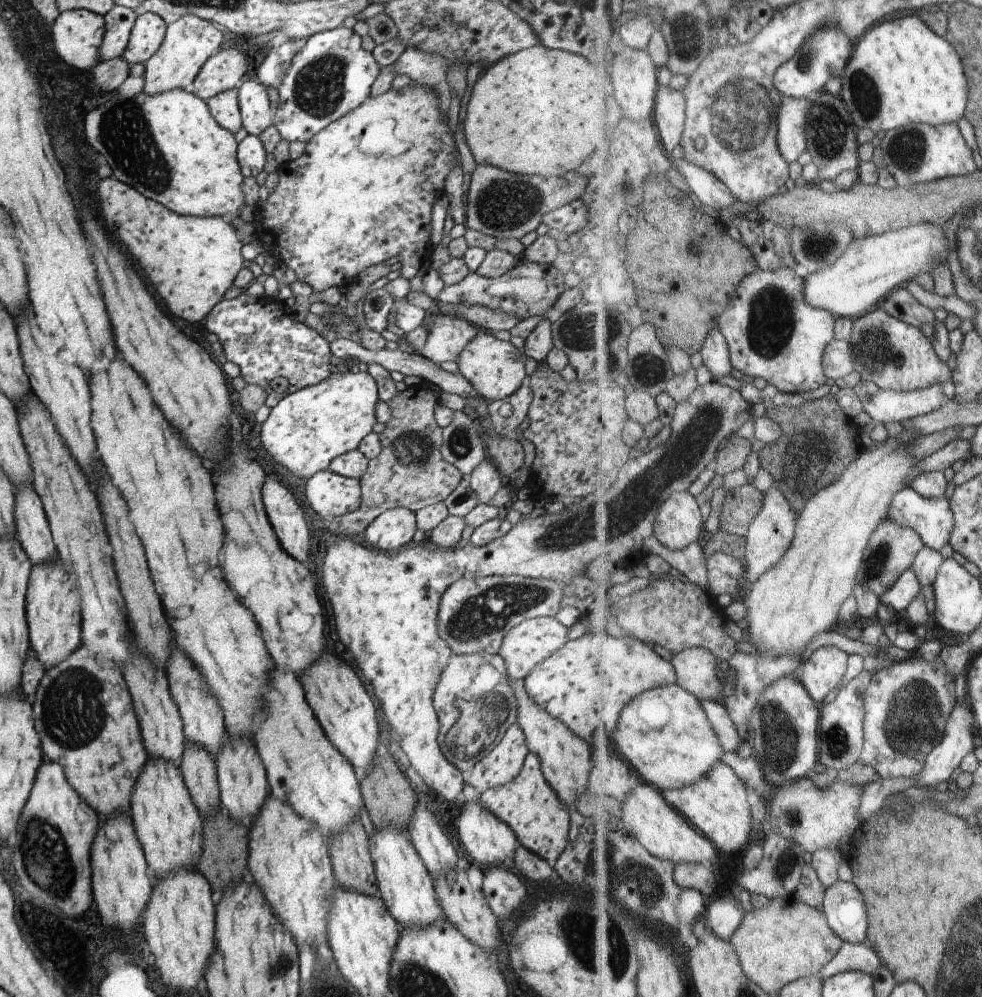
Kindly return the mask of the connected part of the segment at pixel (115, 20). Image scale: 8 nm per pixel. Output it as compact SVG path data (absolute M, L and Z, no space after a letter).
M114 5L114 8L103 17L106 32L100 44L100 54L98 54L100 61L110 60L124 54L137 14L134 9L124 5Z

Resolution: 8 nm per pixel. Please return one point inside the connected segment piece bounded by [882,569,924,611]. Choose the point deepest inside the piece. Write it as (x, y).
(909, 587)

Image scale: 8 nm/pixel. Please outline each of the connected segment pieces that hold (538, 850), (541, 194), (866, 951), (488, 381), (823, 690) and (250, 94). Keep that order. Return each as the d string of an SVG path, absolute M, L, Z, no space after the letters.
M529 752L514 780L480 794L480 804L514 831L519 844L547 860L557 860L568 844L570 813L542 774L540 759Z
M477 164L471 174L468 190L465 228L473 228L501 238L520 239L540 226L543 216L552 209L580 199L585 191L586 180L566 174L566 178L536 178L512 174L487 164Z
M848 943L819 975L829 979L852 970L873 973L880 971L882 964L884 964L882 956L872 946L864 943Z
M478 329L476 338L466 344L456 364L462 376L474 386L478 395L492 402L514 394L527 378L525 363L520 359L521 353L511 341L502 341L493 333Z
M836 645L825 646L807 660L800 679L822 705L822 702L844 682L848 664L848 651Z
M247 78L238 89L242 126L249 135L259 135L273 124L272 108L266 87L258 80Z

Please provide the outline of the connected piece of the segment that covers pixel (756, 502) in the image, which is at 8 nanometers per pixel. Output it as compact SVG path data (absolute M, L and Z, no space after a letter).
M752 482L730 490L722 508L721 529L748 536L752 523L765 507L765 500L764 492Z

